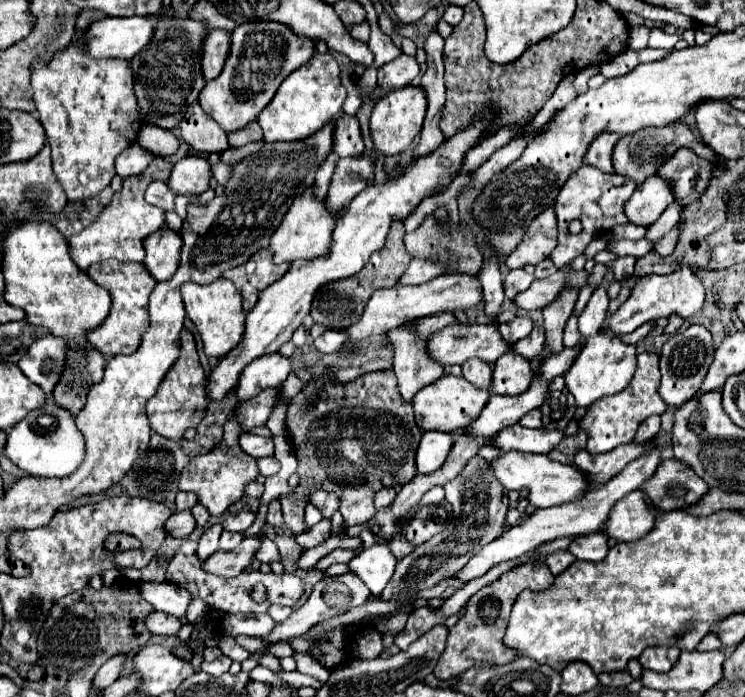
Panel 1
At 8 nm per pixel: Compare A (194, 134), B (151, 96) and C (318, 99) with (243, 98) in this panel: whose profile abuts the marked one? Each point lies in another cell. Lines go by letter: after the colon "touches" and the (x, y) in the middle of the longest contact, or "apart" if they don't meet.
A: touches (211, 118)
B: touches (199, 91)
C: touches (282, 82)

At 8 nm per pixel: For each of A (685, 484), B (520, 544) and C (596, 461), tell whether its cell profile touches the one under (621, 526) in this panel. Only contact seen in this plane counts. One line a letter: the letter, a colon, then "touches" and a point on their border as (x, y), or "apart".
A: touches (647, 500)
B: touches (614, 504)
C: apart

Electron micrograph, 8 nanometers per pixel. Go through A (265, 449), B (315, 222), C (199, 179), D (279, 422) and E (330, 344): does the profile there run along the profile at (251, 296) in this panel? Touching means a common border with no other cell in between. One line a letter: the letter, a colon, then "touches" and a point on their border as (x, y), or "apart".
A: apart
B: touches (273, 261)
C: apart
D: apart
E: apart

